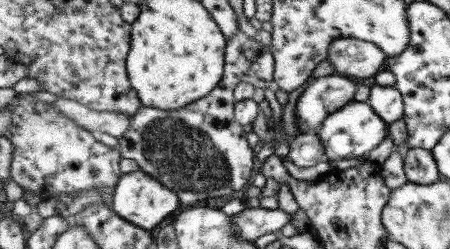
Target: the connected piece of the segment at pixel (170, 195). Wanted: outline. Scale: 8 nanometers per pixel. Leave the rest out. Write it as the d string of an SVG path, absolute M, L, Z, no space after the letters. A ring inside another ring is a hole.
M140 169L121 175L111 208L123 219L154 232L154 228L164 223L180 207L180 203L181 199L177 191L166 187L161 180L154 179L153 176Z

